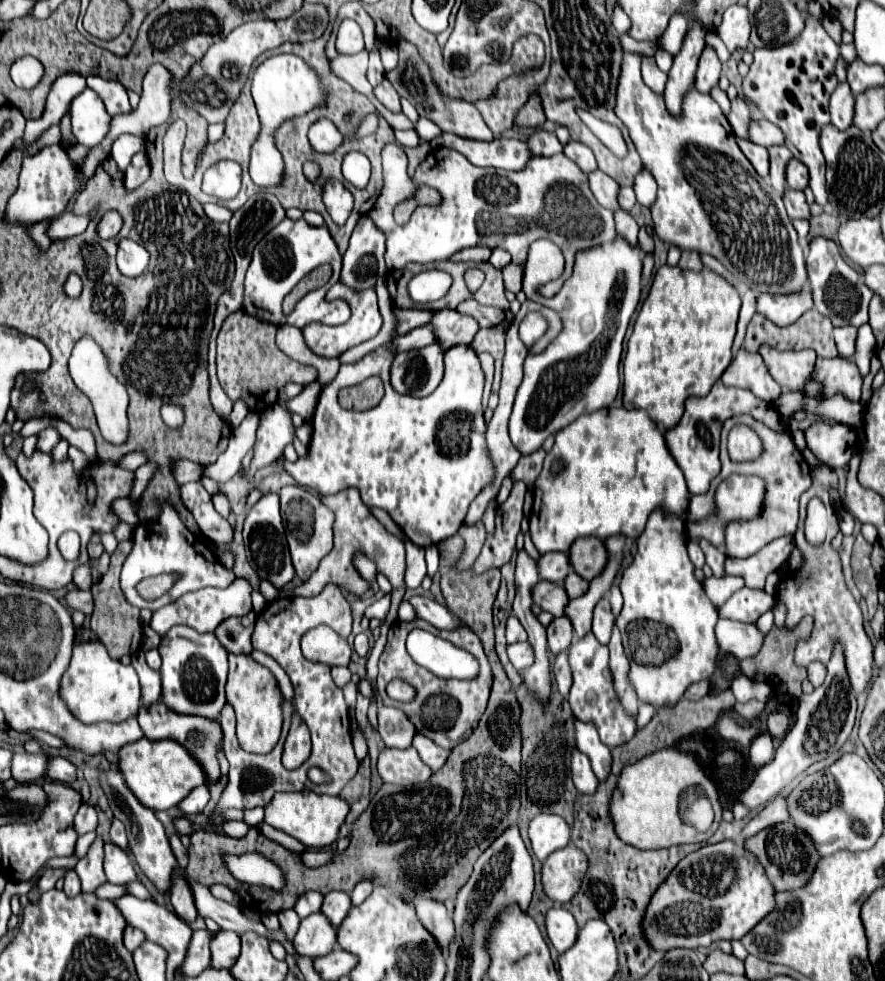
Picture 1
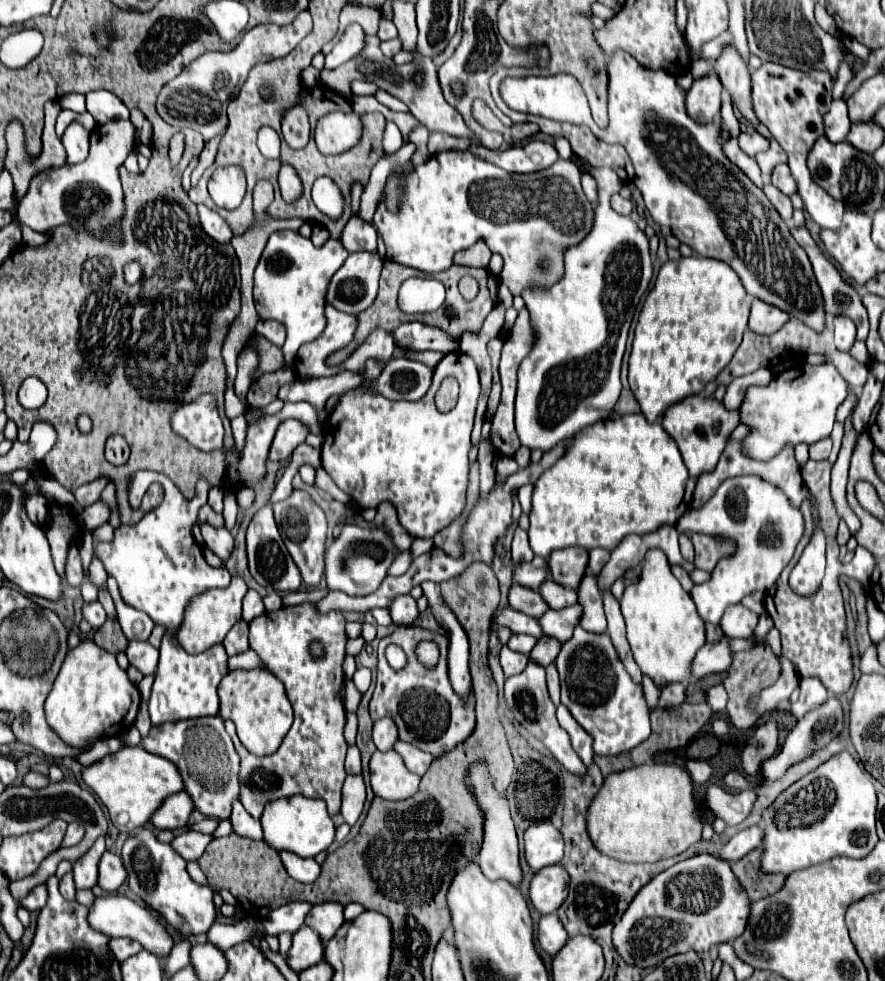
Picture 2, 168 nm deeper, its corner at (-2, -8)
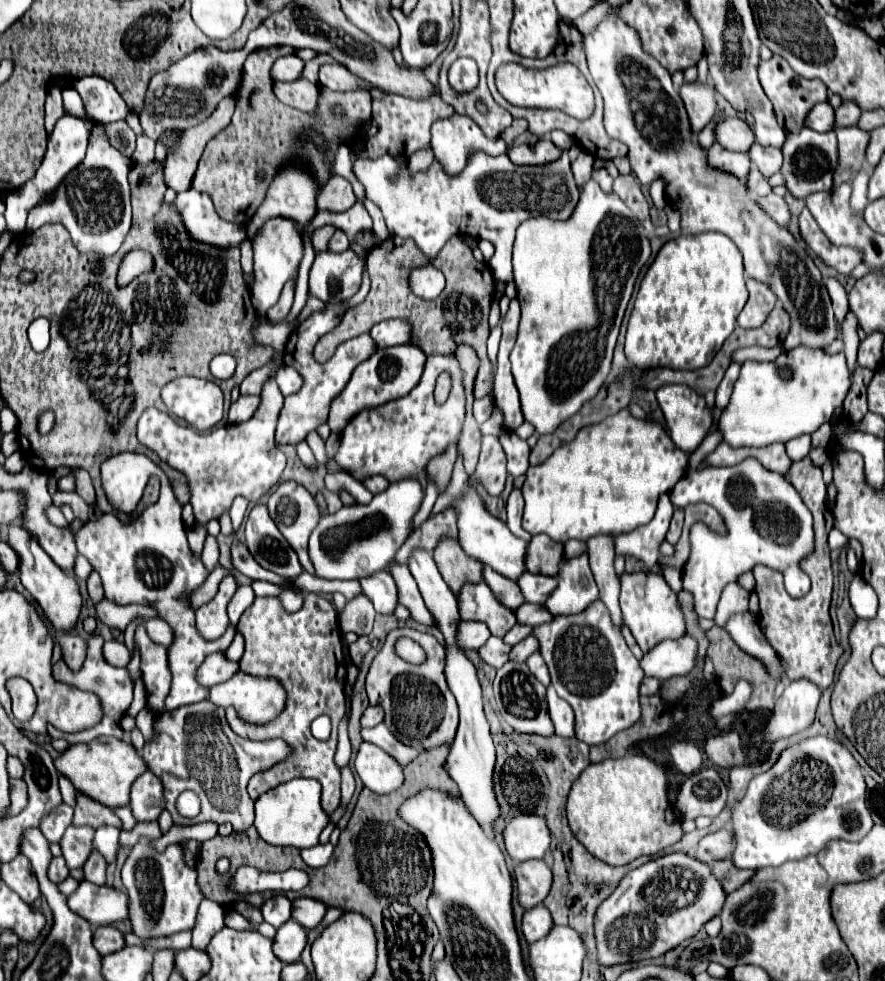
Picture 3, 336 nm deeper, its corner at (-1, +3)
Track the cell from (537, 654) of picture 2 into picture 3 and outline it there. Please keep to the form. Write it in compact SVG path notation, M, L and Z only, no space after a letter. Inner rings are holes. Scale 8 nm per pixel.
M528 636L524 638L520 644L512 646L512 652L510 652L510 660L512 662L526 662L526 658L536 652L536 638L534 636Z

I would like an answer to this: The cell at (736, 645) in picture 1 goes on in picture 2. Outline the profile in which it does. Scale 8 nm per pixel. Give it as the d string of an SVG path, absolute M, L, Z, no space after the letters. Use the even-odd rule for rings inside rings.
M721 637L717 643L705 643L693 659L693 679L701 679L709 673L721 673L733 663L733 651L729 637Z

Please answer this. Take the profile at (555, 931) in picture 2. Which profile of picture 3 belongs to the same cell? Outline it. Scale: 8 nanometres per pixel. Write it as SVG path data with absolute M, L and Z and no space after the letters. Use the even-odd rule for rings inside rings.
M538 904L536 908L530 908L530 910L524 912L524 916L522 916L522 934L524 934L526 942L532 944L532 942L544 938L550 932L552 924L554 922L552 922L550 912L542 904Z

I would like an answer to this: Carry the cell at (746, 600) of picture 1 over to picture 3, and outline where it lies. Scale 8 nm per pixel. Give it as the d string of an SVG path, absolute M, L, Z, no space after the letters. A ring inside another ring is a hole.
M734 614L732 620L728 620L726 630L730 632L732 640L750 656L754 656L756 660L760 660L766 666L766 672L780 680L784 678L784 666L776 654L776 650L768 644L768 638L760 632L758 628L758 620L750 614Z

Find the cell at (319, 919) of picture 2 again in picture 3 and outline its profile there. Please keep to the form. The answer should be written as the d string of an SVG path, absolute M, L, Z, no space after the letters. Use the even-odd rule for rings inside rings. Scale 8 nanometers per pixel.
M298 898L292 902L292 918L304 928L316 928L326 914L326 906L312 898Z

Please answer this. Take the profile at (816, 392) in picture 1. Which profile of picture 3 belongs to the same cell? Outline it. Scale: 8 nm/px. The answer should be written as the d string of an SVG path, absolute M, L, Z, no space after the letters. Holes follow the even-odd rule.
M794 348L782 352L776 362L746 360L740 368L730 404L722 410L718 432L730 446L760 448L774 442L788 442L802 434L816 432L842 406L850 388L850 372L844 352L826 354L824 350ZM778 366L794 370L792 380L778 376Z

